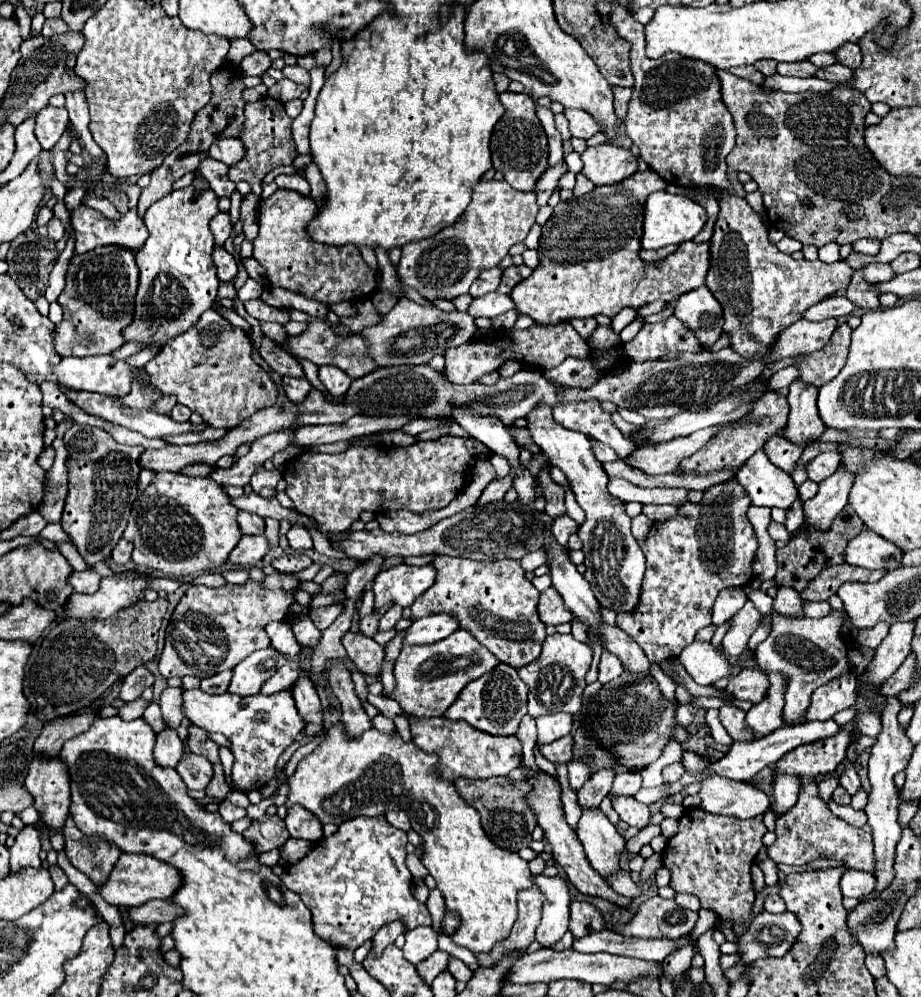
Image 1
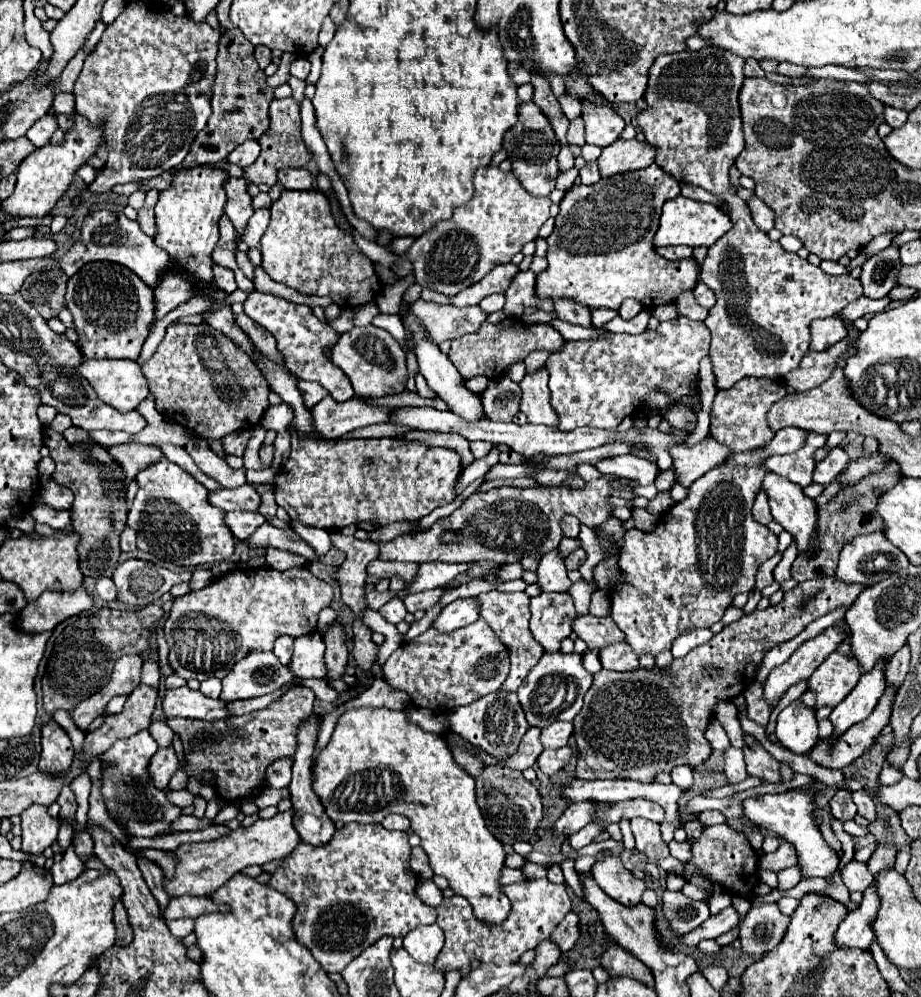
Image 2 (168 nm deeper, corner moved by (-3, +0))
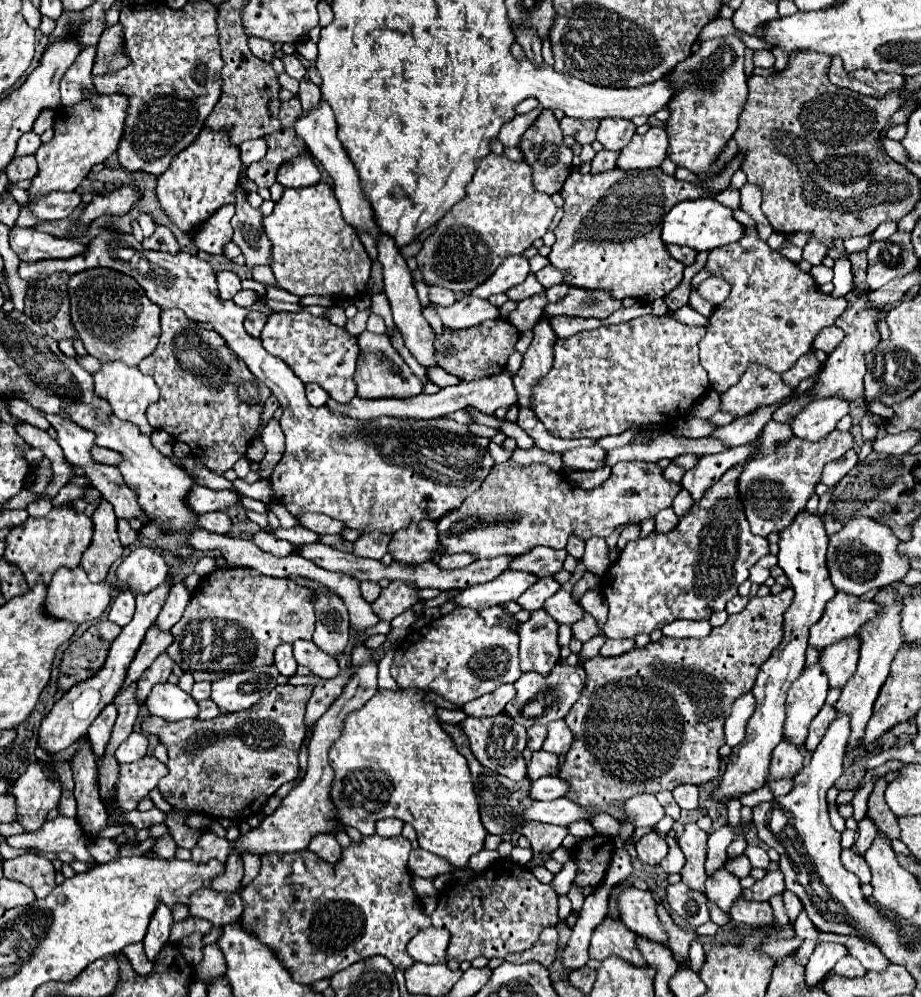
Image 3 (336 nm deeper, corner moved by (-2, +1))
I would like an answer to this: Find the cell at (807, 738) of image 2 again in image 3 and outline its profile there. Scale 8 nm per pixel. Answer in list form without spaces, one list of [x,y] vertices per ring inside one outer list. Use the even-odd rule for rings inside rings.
[[[787,738],[779,742],[779,746],[773,752],[771,758],[771,770],[767,780],[775,780],[775,778],[792,779],[803,768],[803,746],[795,746],[791,744]]]

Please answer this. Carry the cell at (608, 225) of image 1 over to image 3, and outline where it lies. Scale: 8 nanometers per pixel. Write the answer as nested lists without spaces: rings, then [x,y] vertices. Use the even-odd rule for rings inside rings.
[[[739,156],[719,176],[703,182],[703,186],[667,176],[661,168],[629,172],[613,168],[601,174],[581,174],[575,168],[561,188],[565,214],[555,228],[557,240],[547,258],[565,276],[569,286],[605,290],[615,300],[631,296],[643,304],[665,298],[681,284],[685,266],[667,254],[661,240],[663,216],[677,202],[707,198],[709,192],[727,188],[737,168]]]

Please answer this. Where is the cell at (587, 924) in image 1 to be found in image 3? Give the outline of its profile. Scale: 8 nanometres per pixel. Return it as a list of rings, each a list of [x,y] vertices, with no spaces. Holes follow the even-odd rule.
[[[557,926],[545,928],[541,932],[539,940],[527,952],[505,956],[505,960],[507,962],[515,962],[515,964],[523,964],[523,962],[535,960],[535,962],[539,962],[539,964],[543,964],[547,968],[547,966],[551,966],[555,962],[555,956],[557,956],[557,940],[559,940]]]

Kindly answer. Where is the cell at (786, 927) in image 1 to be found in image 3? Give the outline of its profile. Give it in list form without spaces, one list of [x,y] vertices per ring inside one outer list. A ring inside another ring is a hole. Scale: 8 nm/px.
[[[741,896],[731,906],[733,922],[745,926],[771,926],[773,924],[773,908],[769,902],[745,902]]]

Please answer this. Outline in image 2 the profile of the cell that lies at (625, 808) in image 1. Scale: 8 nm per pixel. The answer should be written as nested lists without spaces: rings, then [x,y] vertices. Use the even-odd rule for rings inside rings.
[[[644,819],[632,821],[632,833],[636,839],[636,851],[646,855],[652,861],[658,861],[662,857],[668,857],[668,845],[664,843],[660,835],[660,825]]]

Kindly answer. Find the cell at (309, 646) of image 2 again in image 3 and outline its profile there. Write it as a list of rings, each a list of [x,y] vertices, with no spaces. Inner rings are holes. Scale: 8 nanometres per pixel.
[[[295,640],[293,654],[301,666],[309,668],[319,678],[329,680],[329,678],[339,676],[339,672],[341,672],[337,660],[333,656],[325,654],[313,640]]]

